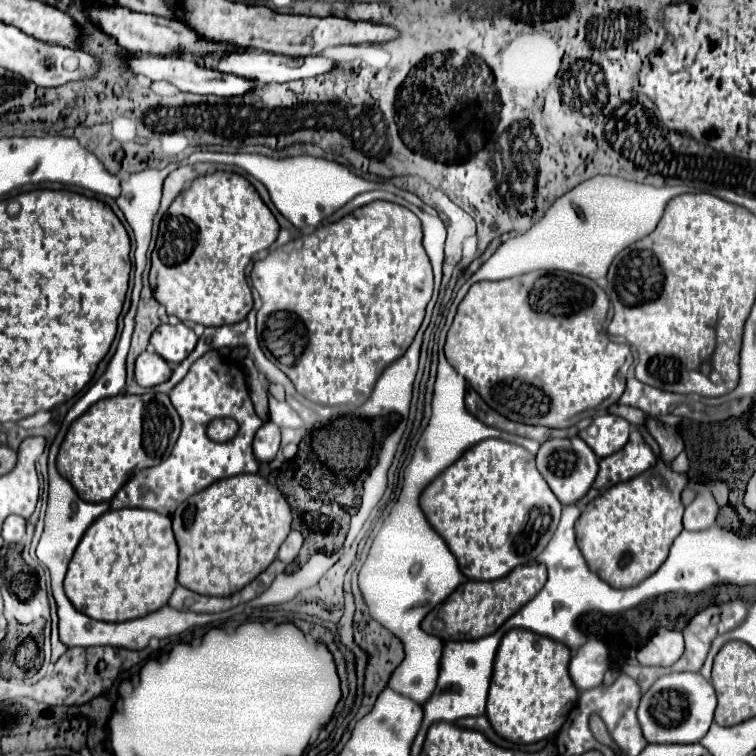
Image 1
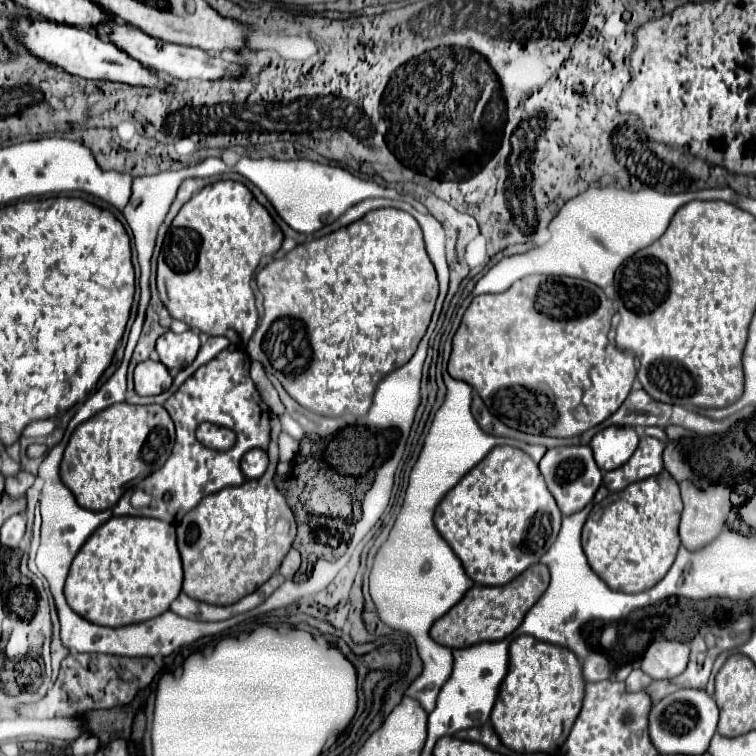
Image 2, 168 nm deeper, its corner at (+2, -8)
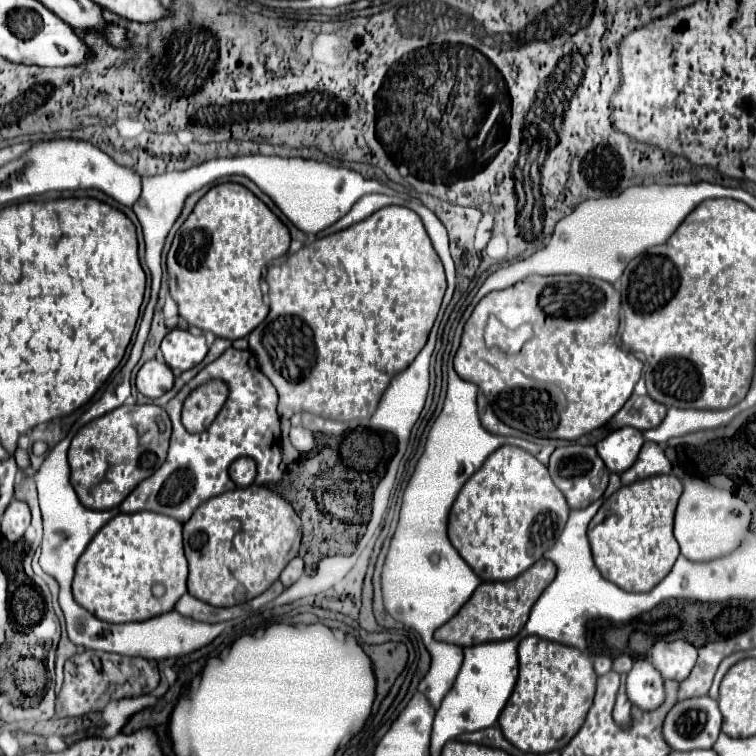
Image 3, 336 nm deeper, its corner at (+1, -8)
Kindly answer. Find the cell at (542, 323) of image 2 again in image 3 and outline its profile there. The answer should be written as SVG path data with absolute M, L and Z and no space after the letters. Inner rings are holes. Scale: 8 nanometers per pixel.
M527 277L477 303L465 323L453 367L461 379L475 383L485 393L505 425L533 437L575 441L607 425L641 377L643 363L615 343L619 307L621 295L601 279Z

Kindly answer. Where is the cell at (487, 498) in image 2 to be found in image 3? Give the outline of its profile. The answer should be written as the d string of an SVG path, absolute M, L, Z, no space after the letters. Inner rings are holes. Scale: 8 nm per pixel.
M503 445L491 453L481 469L463 485L449 511L447 529L453 547L471 565L477 577L483 581L509 581L527 571L537 559L543 557L547 549L553 547L567 523L567 517L569 507L563 493L559 493L559 489L553 485L547 467L525 449Z

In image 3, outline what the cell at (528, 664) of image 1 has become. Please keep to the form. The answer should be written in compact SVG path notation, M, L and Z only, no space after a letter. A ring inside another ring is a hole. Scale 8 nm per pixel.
M525 637L519 643L519 677L517 685L499 715L499 727L509 743L527 753L549 753L563 749L585 721L593 703L597 675L593 663L579 649Z

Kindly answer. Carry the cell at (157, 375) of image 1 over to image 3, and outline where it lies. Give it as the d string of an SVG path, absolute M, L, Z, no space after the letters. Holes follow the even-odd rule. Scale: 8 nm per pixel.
M151 359L151 361L143 363L143 367L139 369L135 385L137 385L137 391L143 393L145 397L157 399L173 387L173 381L175 381L175 377L173 377L173 371L169 369L169 365L161 363L157 359Z

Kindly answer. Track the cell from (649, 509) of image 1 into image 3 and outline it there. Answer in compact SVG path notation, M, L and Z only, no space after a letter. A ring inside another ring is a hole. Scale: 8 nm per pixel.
M653 475L615 491L589 523L593 561L601 575L621 589L639 593L651 591L673 567L679 545L673 537L673 515L683 485L675 475Z

